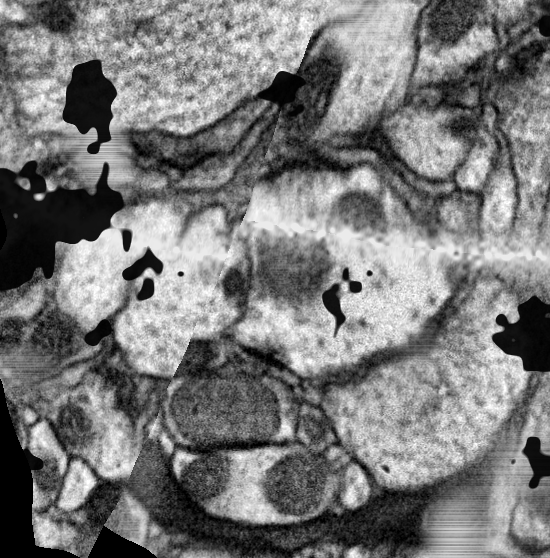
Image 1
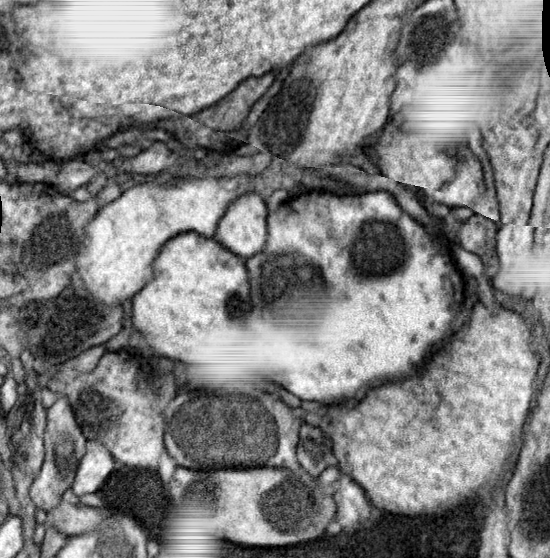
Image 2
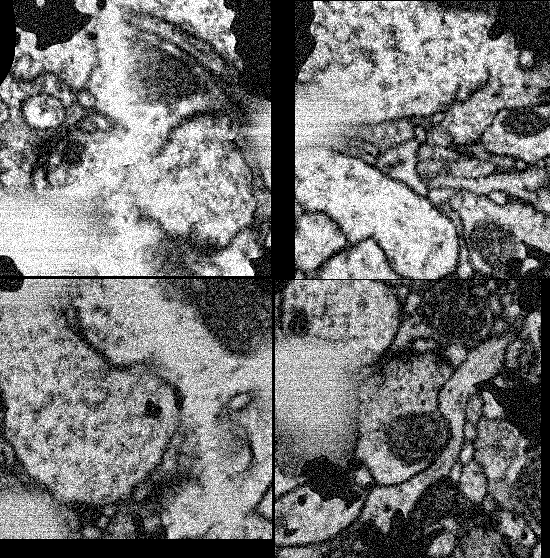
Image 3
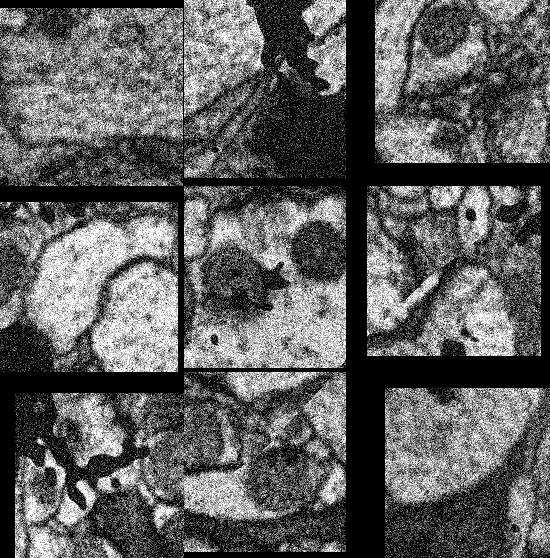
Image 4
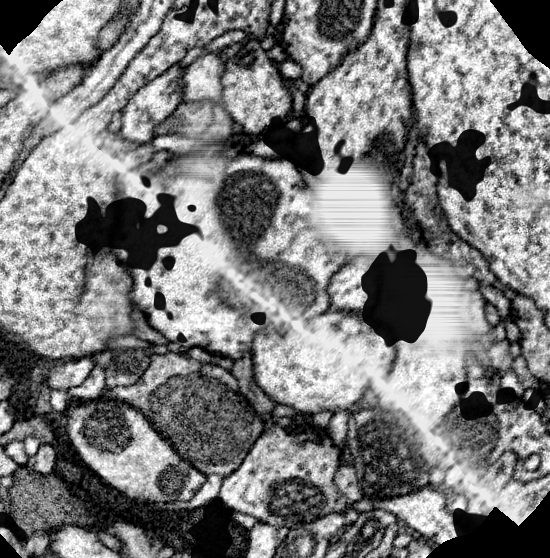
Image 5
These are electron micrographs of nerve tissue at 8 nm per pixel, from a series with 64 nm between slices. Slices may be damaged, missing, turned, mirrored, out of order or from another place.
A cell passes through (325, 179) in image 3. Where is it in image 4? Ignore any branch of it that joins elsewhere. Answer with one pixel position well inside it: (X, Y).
(62, 302)

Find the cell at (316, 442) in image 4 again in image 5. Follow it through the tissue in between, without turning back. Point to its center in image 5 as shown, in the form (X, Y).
(92, 386)

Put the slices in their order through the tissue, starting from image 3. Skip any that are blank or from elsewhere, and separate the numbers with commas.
3, 5, 2, 1, 4

